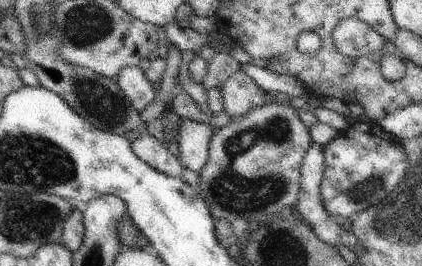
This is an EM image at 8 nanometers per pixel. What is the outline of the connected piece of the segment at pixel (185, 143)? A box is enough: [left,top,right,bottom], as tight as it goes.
[176,118,213,173]

